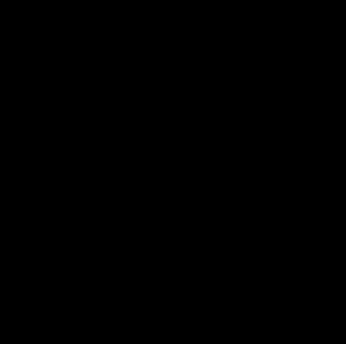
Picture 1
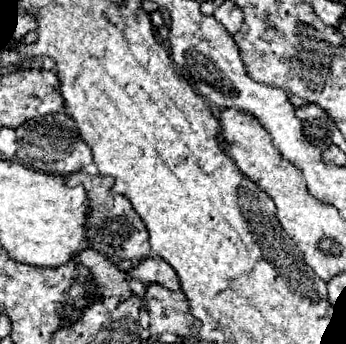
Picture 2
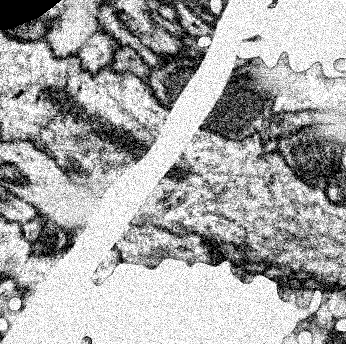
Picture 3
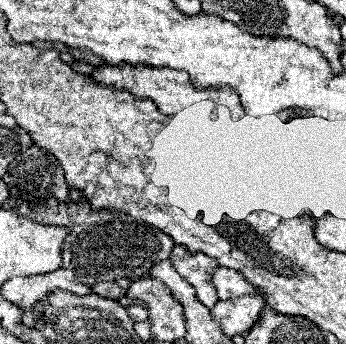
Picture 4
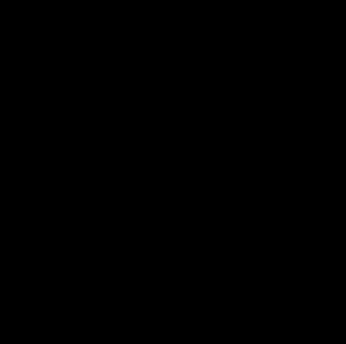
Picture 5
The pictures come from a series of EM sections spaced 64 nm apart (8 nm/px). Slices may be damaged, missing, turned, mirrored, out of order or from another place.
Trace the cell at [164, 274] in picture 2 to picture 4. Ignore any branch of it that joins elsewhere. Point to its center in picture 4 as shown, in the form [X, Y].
[230, 286]

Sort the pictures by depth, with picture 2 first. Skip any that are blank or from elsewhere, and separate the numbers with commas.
2, 3, 4

